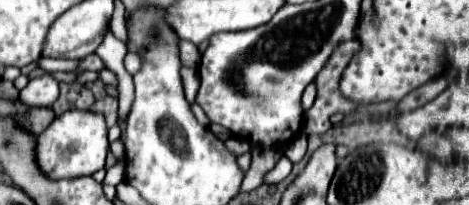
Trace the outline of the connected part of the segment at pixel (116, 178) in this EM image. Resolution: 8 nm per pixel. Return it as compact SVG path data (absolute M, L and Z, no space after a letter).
M116 163L106 171L104 185L118 185L120 181L124 181L124 163Z

